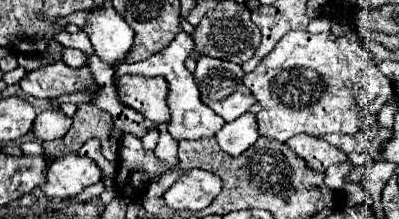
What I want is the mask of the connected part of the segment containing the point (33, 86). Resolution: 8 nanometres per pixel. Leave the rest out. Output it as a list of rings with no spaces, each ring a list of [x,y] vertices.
[[[55,62],[51,66],[43,66],[25,74],[19,80],[19,86],[25,94],[35,98],[47,98],[47,100],[85,88],[95,90],[93,76],[89,74],[87,66],[69,68],[63,62]]]

